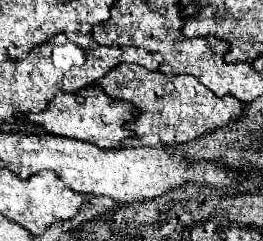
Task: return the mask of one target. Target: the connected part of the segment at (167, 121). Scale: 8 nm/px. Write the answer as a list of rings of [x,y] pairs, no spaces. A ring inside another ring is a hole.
[[[118,64],[104,78],[96,82],[106,96],[112,100],[130,102],[138,114],[132,122],[126,122],[124,128],[134,136],[156,136],[162,144],[182,144],[190,142],[196,136],[216,130],[234,122],[242,114],[242,102],[234,96],[214,96],[204,84],[188,74],[166,76],[160,70],[150,72],[138,64]]]

